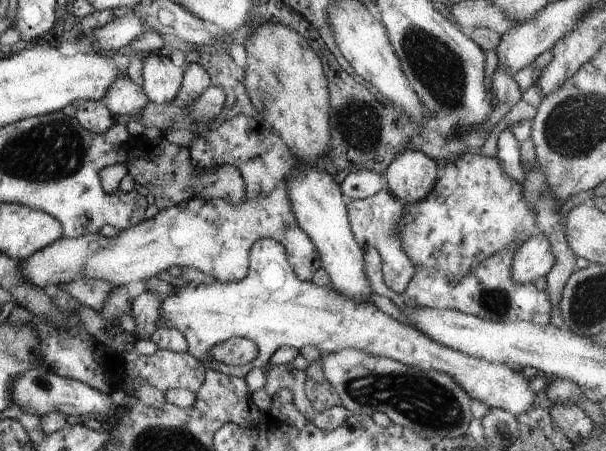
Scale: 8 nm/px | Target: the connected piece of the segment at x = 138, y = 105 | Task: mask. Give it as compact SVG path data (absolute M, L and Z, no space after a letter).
M128 76L119 77L111 83L101 101L118 119L121 115L138 115L150 101L141 85L135 84Z

